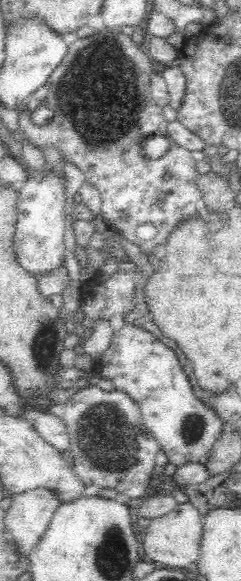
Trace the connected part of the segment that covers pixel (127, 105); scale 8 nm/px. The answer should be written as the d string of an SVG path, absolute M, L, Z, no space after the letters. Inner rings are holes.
M104 27L103 29L98 30L92 36L87 36L87 38L78 38L78 40L69 46L67 55L63 58L63 61L59 66L53 69L53 72L49 75L49 78L45 80L43 86L39 86L35 92L31 93L29 97L26 98L25 104L27 106L26 111L23 111L18 117L18 131L22 132L35 147L43 148L49 146L57 149L64 162L70 161L75 166L81 169L81 172L85 175L86 181L89 184L95 186L99 189L99 194L101 197L101 206L100 213L106 222L109 224L110 228L116 231L118 234L121 234L129 242L136 244L140 247L140 250L143 254L144 259L149 259L149 255L152 256L153 252L160 252L163 249L163 246L166 242L166 238L169 236L169 231L172 231L175 227L175 224L179 220L185 220L189 216L195 216L197 213L197 201L202 198L202 194L198 189L196 180L200 177L197 168L195 168L196 160L192 157L191 151L179 146L173 139L169 139L170 145L169 149L164 153L159 159L151 159L144 152L144 142L150 135L167 135L167 126L168 122L163 119L162 116L162 107L160 107L152 98L149 92L149 84L152 73L155 72L158 67L151 60L148 52L146 51L145 46L135 46L133 40L129 36L125 35L122 32L115 32L114 29L109 29ZM39 106L49 106L55 116L51 118L51 122L43 124L43 126L37 126L37 124L32 124L29 122L29 115L33 114ZM139 224L153 224L157 233L151 240L143 240L137 236L137 228Z

